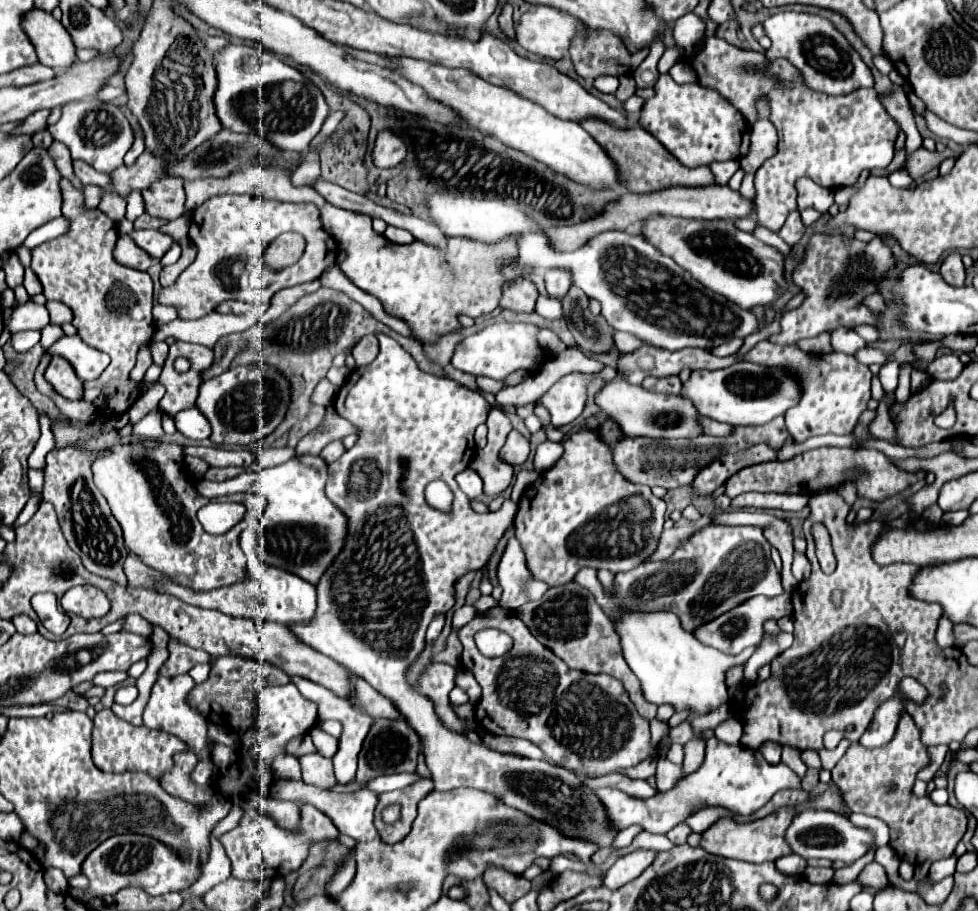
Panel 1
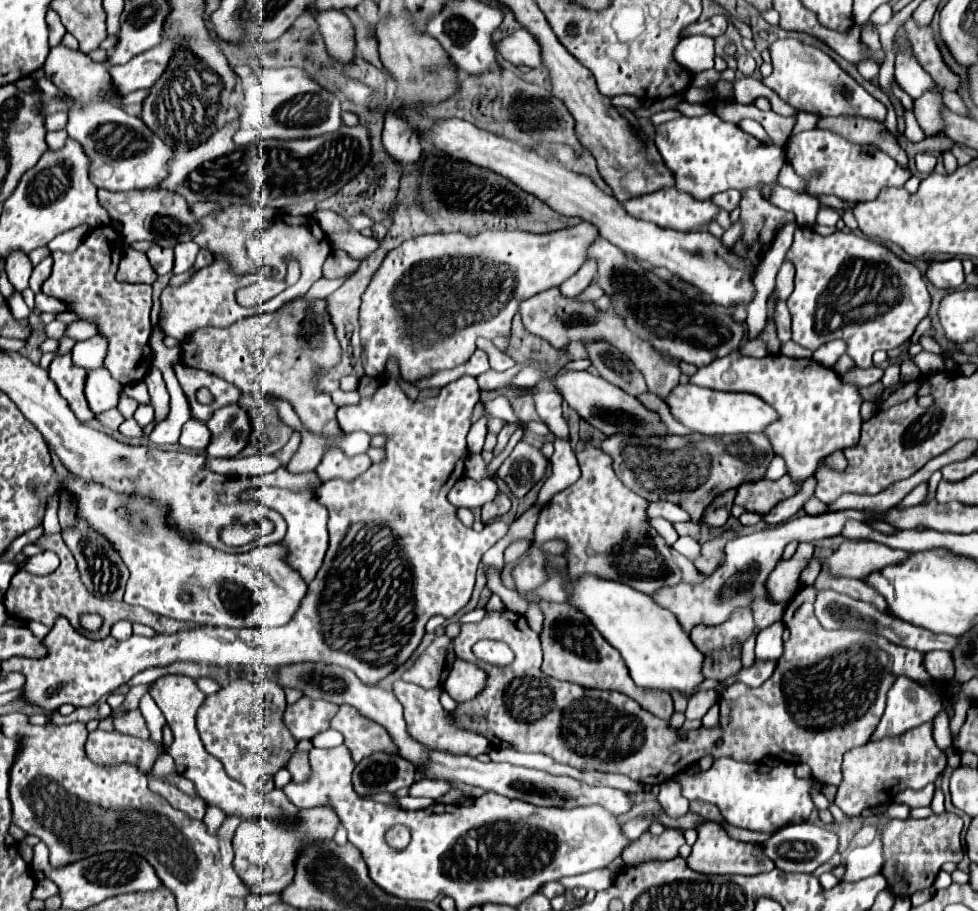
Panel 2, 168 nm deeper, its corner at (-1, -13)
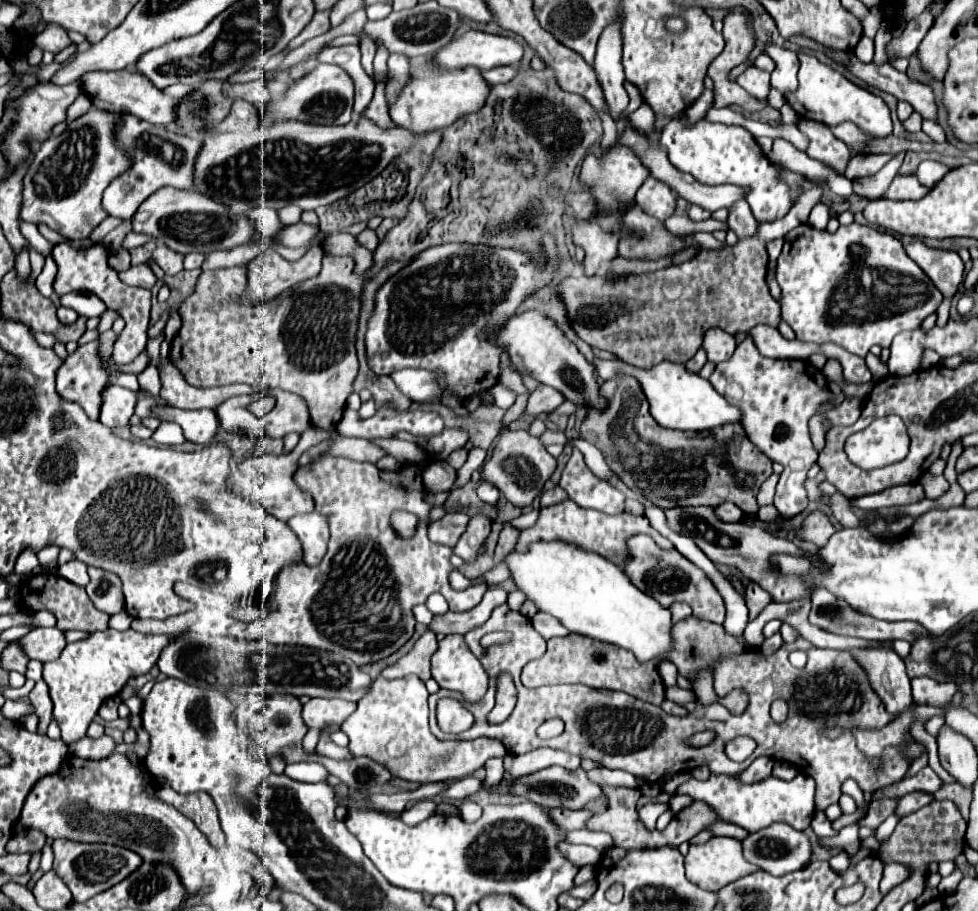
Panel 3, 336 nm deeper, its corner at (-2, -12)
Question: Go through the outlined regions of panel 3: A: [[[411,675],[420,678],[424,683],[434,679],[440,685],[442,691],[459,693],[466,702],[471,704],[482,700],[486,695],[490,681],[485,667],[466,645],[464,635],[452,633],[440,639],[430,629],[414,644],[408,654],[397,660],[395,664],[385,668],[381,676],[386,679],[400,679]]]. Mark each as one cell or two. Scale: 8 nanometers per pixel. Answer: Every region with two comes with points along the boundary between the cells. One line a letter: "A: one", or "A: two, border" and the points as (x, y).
A: two, border (440, 639), (430, 657), (432, 678)

